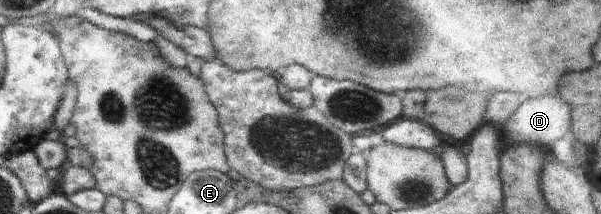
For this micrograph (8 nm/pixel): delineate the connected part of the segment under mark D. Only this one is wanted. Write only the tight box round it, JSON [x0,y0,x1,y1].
[504,97,570,145]

